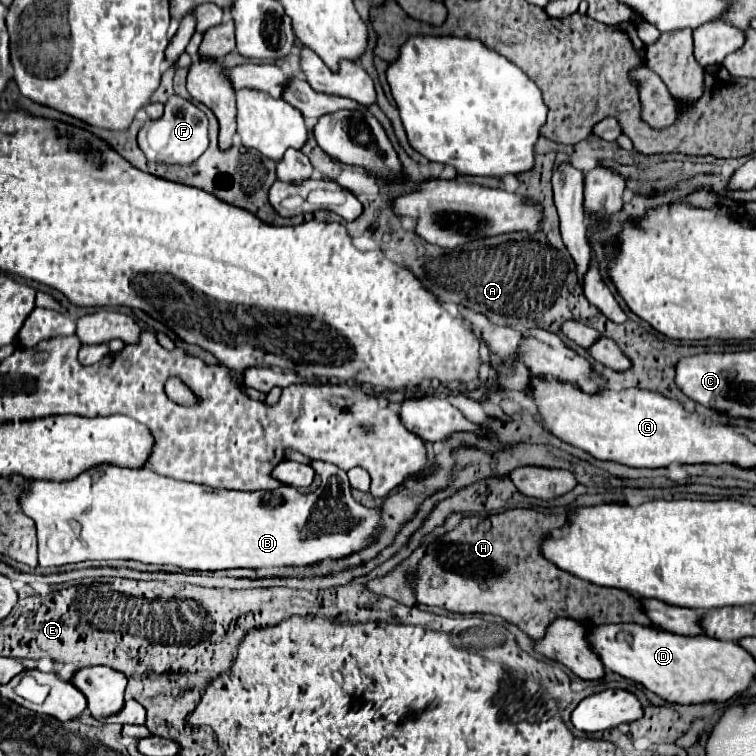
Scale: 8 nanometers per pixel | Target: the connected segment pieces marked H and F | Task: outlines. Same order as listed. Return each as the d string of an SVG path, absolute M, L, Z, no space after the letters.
M512 508L504 510L500 514L492 514L486 518L480 516L464 516L460 524L438 538L436 550L434 546L426 548L424 558L418 562L418 576L410 574L408 582L412 586L412 592L418 600L418 604L426 606L438 606L450 612L458 614L494 614L502 616L506 622L518 626L524 634L538 640L544 636L546 626L562 616L564 606L564 618L572 618L582 622L582 626L598 626L598 624L618 624L618 622L638 622L638 624L650 624L644 610L640 608L640 602L636 596L618 590L618 588L604 588L590 582L584 582L560 568L556 568L552 562L546 562L546 558L540 554L540 538L552 530L558 530L564 526L564 516L550 512L542 514L532 508Z
M172 94L168 98L168 102L164 104L162 118L150 120L146 124L146 142L148 142L148 146L144 146L142 136L138 136L138 144L144 148L142 152L152 162L192 164L208 148L208 118L190 100L186 100L186 98L178 96L178 94Z

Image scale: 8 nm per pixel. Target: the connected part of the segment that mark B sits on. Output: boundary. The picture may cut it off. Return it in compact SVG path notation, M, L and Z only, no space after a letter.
M98 466L96 472L88 470L86 474L80 474L78 478L72 478L70 482L46 482L46 480L26 480L24 492L18 498L22 512L36 522L38 528L38 564L48 568L48 566L64 566L64 564L74 564L82 560L140 560L144 564L174 564L182 570L224 570L224 568L238 568L238 566L248 566L248 568L262 568L262 566L306 566L306 564L316 564L324 558L342 558L352 554L354 550L366 548L370 544L370 538L374 534L374 528L378 524L380 512L376 508L366 508L358 504L352 494L350 494L350 484L348 476L344 470L328 470L328 480L322 480L318 490L312 494L300 494L296 488L280 488L280 502L278 502L278 492L276 490L266 490L266 492L240 492L240 490L220 490L220 488L210 488L194 482L182 482L174 478L160 476L152 472L150 468L142 470L130 470L122 466Z

